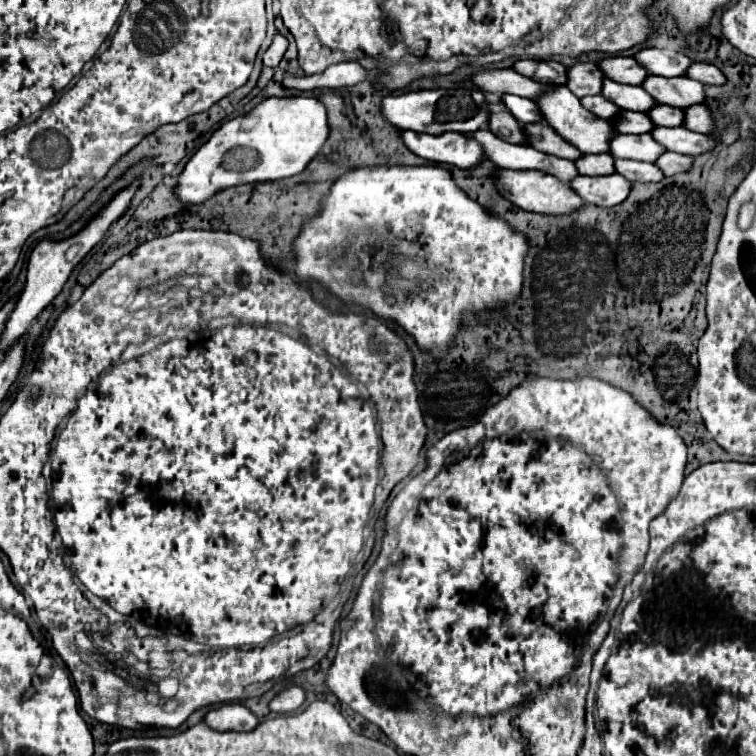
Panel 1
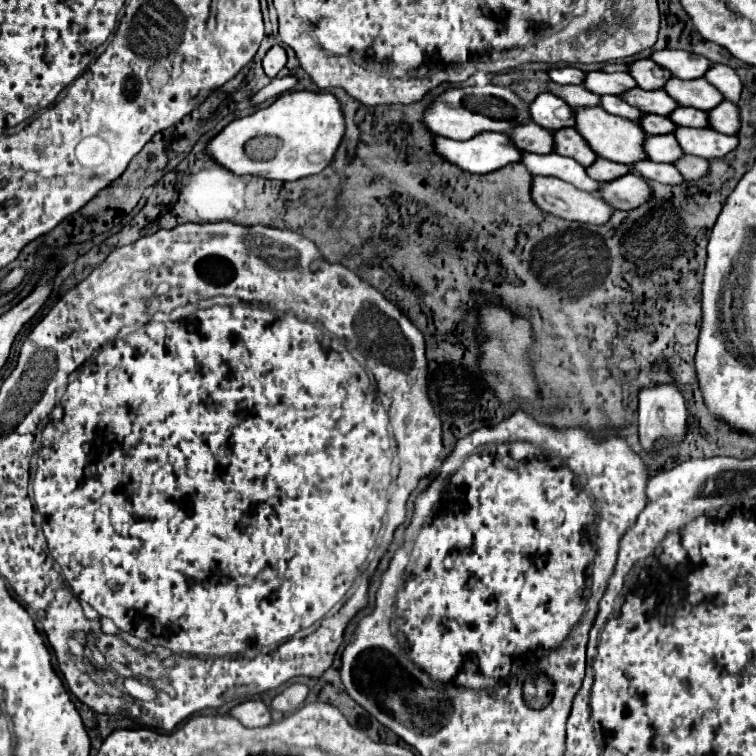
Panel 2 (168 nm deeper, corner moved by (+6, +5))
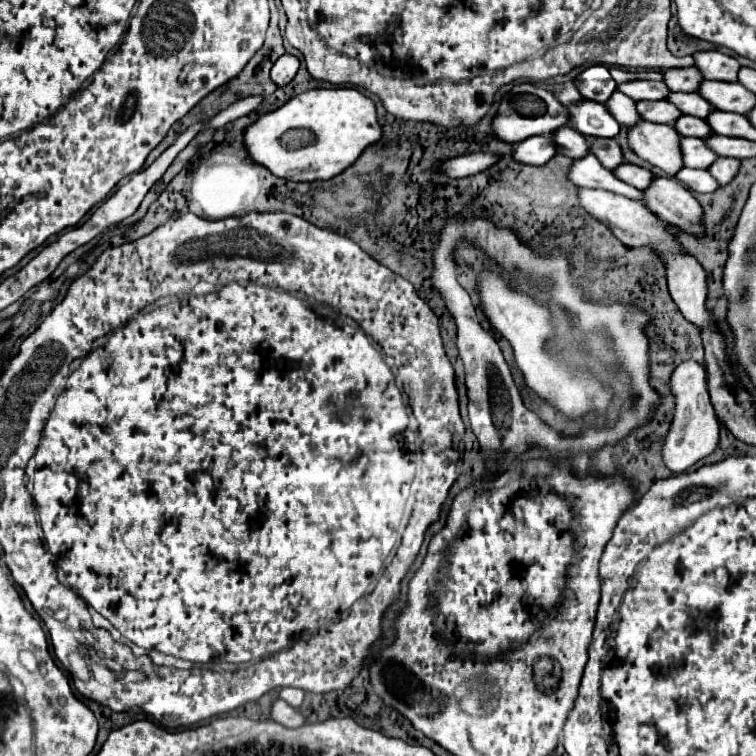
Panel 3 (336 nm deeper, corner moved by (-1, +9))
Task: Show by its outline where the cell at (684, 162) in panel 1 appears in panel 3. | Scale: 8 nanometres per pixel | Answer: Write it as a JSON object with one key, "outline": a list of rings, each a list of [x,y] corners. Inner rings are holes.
{"outline":[[[719,158],[715,160],[715,164],[711,164],[711,168],[707,168],[711,172],[711,176],[723,186],[727,182],[733,180],[733,176],[737,174],[739,170],[739,160],[735,158]]]}

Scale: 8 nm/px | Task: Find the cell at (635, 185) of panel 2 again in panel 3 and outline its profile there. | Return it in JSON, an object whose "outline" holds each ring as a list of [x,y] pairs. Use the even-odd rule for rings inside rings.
{"outline":[[[653,178],[643,190],[641,200],[655,216],[667,224],[685,228],[691,234],[701,232],[701,206],[677,178]]]}

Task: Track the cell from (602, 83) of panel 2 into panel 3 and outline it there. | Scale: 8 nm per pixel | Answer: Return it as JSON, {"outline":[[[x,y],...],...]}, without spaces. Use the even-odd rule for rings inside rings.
{"outline":[[[629,80],[617,84],[617,90],[633,100],[663,100],[669,94],[669,88],[663,82],[653,80]]]}

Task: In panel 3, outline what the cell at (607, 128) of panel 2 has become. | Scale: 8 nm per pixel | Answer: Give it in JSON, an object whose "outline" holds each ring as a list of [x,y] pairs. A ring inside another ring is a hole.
{"outline":[[[639,120],[627,128],[629,148],[645,162],[665,170],[669,176],[675,176],[683,168],[679,152],[679,134],[669,124],[651,124]]]}

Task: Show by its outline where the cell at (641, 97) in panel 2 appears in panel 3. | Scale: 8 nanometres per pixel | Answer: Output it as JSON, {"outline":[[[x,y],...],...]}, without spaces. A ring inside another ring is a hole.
{"outline":[[[671,92],[671,96],[667,96],[667,102],[675,104],[683,114],[689,116],[697,116],[697,118],[705,118],[713,106],[707,104],[707,100],[703,100],[699,94],[685,94],[685,92]]]}

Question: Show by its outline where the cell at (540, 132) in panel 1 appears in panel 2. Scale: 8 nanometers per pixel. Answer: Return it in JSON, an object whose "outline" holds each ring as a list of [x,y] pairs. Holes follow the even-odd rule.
{"outline":[[[562,128],[562,130],[556,130],[554,132],[554,138],[556,138],[556,152],[562,154],[562,156],[570,156],[574,158],[576,162],[584,164],[584,166],[590,166],[594,164],[594,160],[598,158],[594,154],[594,150],[584,142],[584,138],[580,136],[578,130],[574,128]]]}

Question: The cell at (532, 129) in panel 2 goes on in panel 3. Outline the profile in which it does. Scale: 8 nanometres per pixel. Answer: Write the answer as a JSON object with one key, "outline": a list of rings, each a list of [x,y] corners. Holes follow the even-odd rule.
{"outline":[[[569,126],[557,128],[551,134],[551,138],[555,140],[555,144],[559,144],[559,154],[563,154],[563,156],[579,158],[579,156],[585,156],[589,152],[589,146],[585,144],[585,136]]]}

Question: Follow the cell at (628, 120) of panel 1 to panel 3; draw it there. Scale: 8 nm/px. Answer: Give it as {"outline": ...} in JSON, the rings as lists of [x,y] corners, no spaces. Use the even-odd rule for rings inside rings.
{"outline":[[[679,116],[679,120],[675,120],[673,128],[681,134],[681,136],[695,136],[695,138],[705,138],[711,134],[711,128],[707,126],[707,122],[703,118],[695,118],[695,116]]]}

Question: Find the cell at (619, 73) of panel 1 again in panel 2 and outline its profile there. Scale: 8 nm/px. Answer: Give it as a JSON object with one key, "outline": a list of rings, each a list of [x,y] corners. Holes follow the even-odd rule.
{"outline":[[[638,60],[630,64],[630,74],[642,90],[660,90],[672,78],[672,72],[658,66],[654,60]]]}

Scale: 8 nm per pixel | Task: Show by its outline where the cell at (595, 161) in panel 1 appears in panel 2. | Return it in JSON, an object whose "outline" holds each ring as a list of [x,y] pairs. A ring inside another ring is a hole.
{"outline":[[[598,158],[594,166],[588,166],[586,168],[588,176],[598,180],[598,182],[612,182],[616,180],[618,176],[624,176],[630,172],[630,166],[626,164],[618,164],[618,162],[612,162],[612,160],[606,160],[606,158]]]}

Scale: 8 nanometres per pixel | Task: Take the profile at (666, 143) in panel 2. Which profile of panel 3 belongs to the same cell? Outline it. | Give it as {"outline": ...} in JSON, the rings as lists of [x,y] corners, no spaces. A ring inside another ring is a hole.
{"outline":[[[679,138],[679,148],[683,164],[689,168],[709,168],[717,158],[717,154],[713,154],[701,138]]]}

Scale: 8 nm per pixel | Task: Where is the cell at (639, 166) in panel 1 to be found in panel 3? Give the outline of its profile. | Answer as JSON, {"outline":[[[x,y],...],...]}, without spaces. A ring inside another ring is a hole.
{"outline":[[[681,168],[681,172],[675,174],[675,178],[687,186],[693,192],[713,192],[719,188],[715,178],[707,170],[691,170],[691,168]]]}

